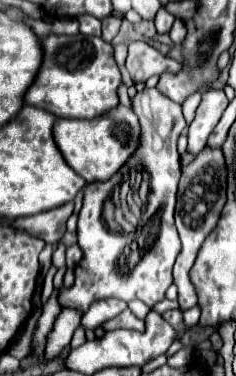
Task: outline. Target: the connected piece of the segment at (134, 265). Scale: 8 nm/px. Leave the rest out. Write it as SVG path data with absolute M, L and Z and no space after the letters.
M147 88L141 96L135 96L133 112L139 116L143 130L143 142L133 160L137 160L149 174L149 202L141 214L137 228L129 234L119 234L107 228L107 222L103 220L103 204L111 196L113 188L121 182L121 176L113 176L105 182L91 182L85 186L83 208L79 212L77 226L83 258L75 268L73 286L59 288L57 300L61 308L73 308L85 314L93 302L105 298L119 298L125 302L143 300L147 306L153 306L165 298L165 290L171 284L171 268L181 250L173 222L177 184L181 178L177 138L187 124L181 106L163 96L157 88Z

